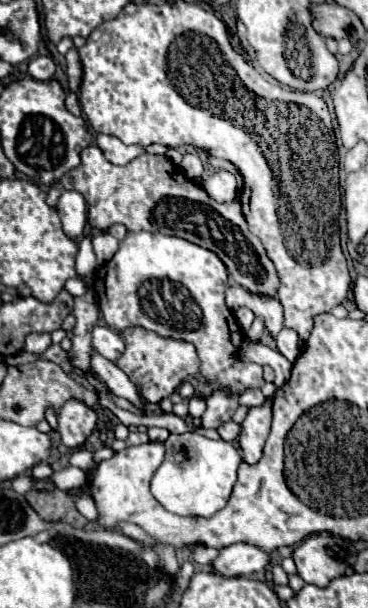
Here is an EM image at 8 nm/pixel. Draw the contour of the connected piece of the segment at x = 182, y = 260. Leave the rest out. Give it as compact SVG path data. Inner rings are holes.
M129 232L127 238L121 240L117 254L107 262L107 266L97 270L93 280L93 290L97 290L103 318L113 330L121 332L131 326L141 326L161 338L185 340L195 346L201 360L201 376L207 382L219 384L233 394L241 394L249 388L261 388L265 380L263 368L259 364L245 364L237 358L237 352L243 344L243 332L237 326L233 312L225 304L225 288L227 270L213 252L187 240L153 232Z

